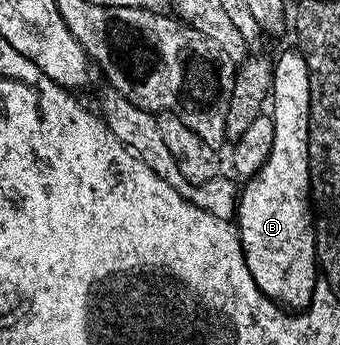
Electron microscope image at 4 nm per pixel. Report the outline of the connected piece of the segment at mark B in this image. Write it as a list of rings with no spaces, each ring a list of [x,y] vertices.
[[[292,49],[276,56],[273,63],[271,115],[274,122],[274,144],[261,170],[250,177],[240,191],[235,225],[241,234],[245,263],[255,284],[282,307],[301,312],[313,298],[313,290],[319,281],[319,267],[315,214],[311,209],[309,189],[309,73],[307,60],[303,60],[300,49]]]

